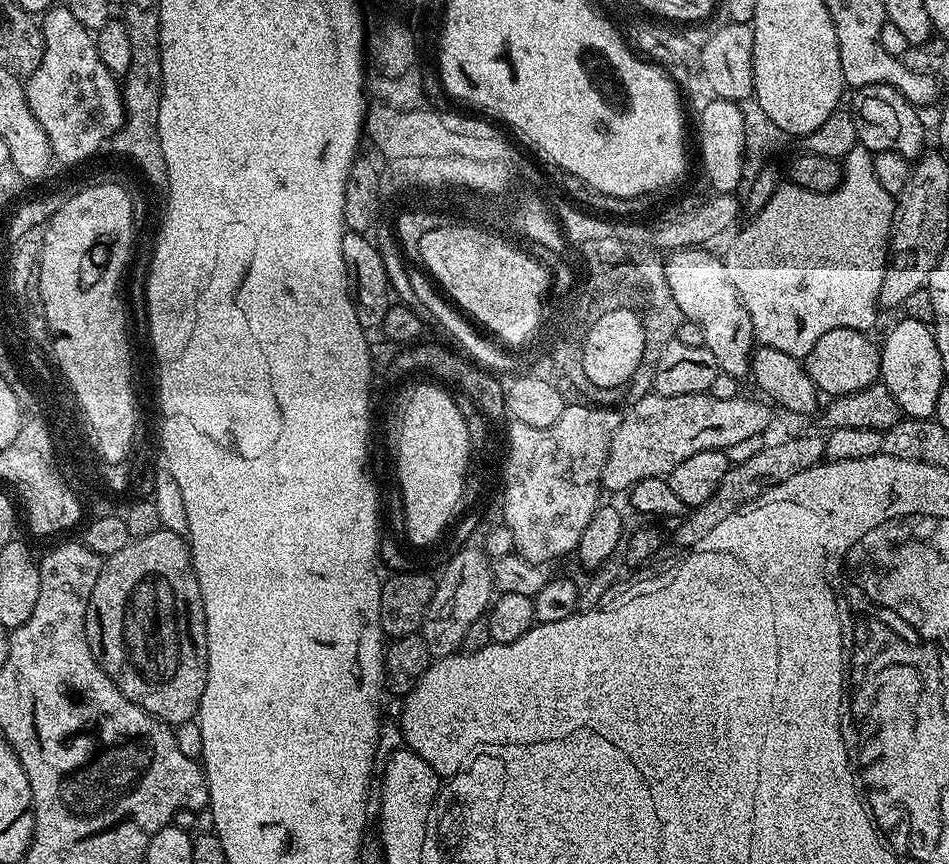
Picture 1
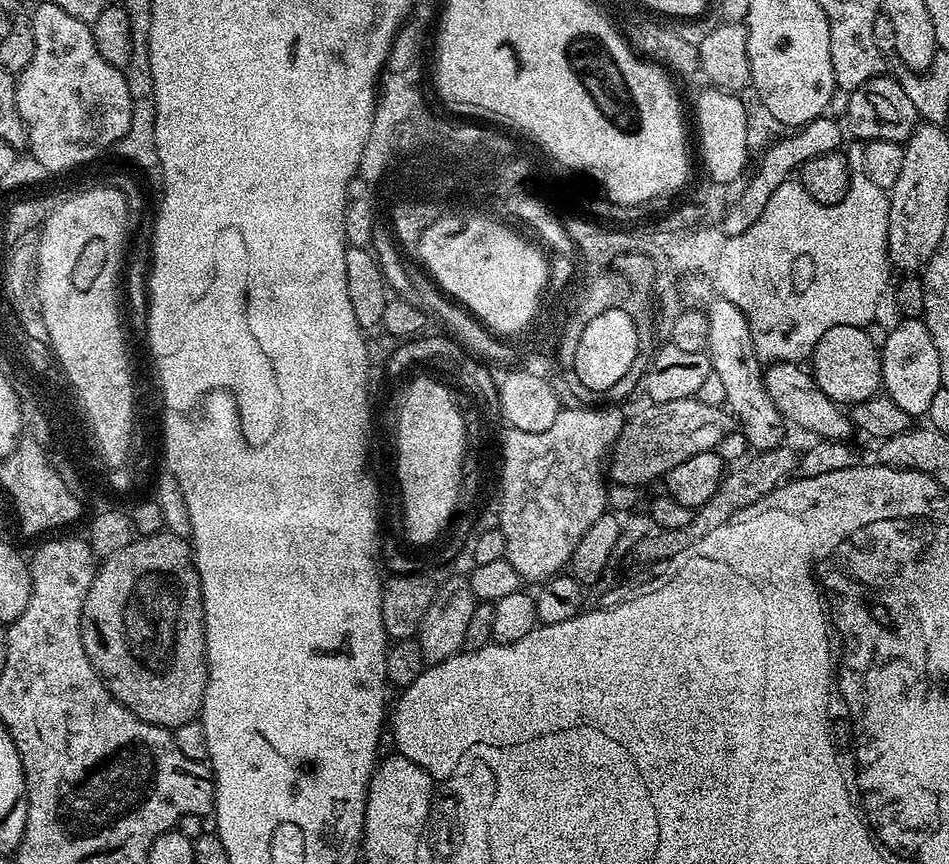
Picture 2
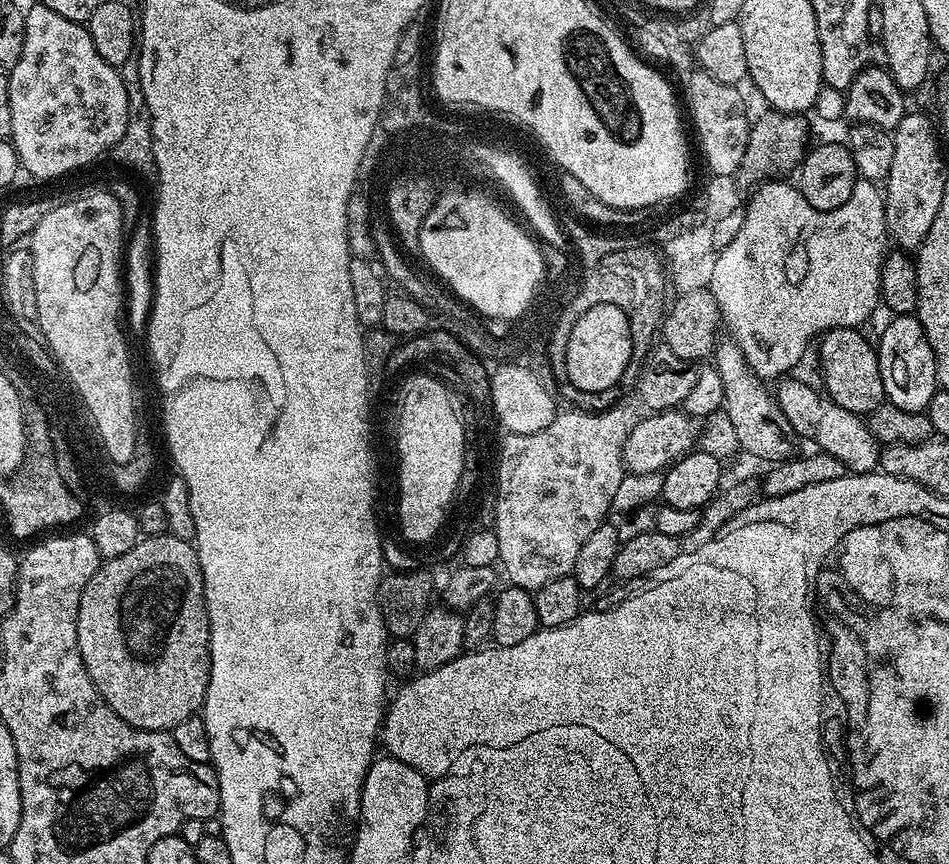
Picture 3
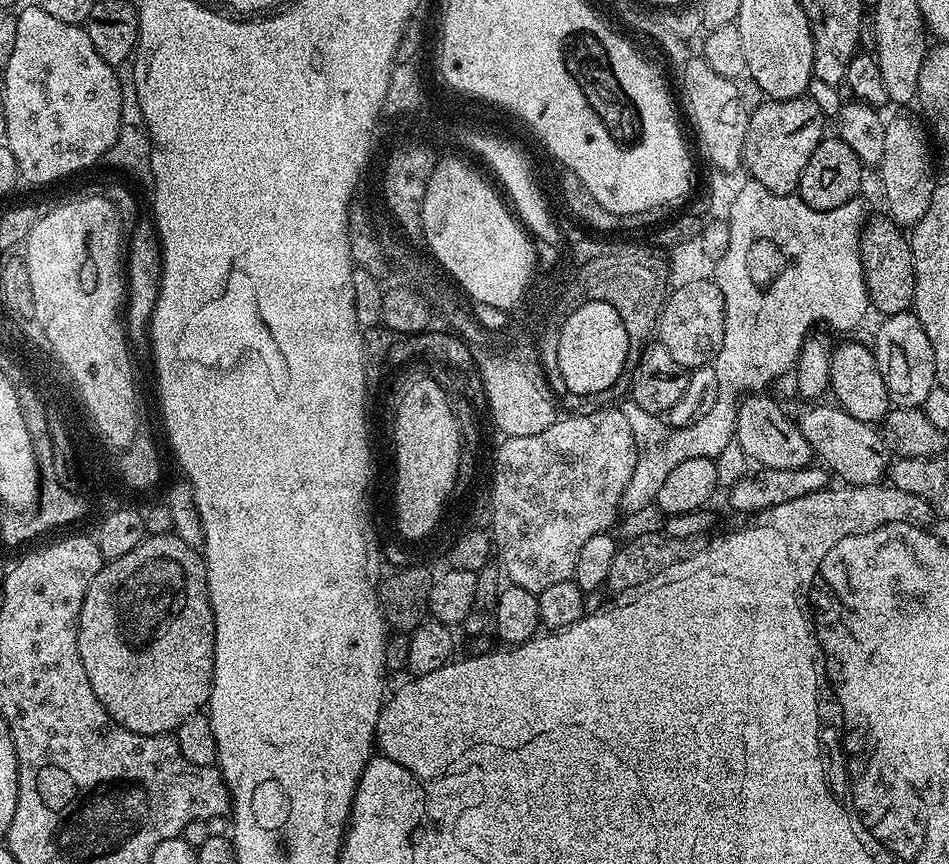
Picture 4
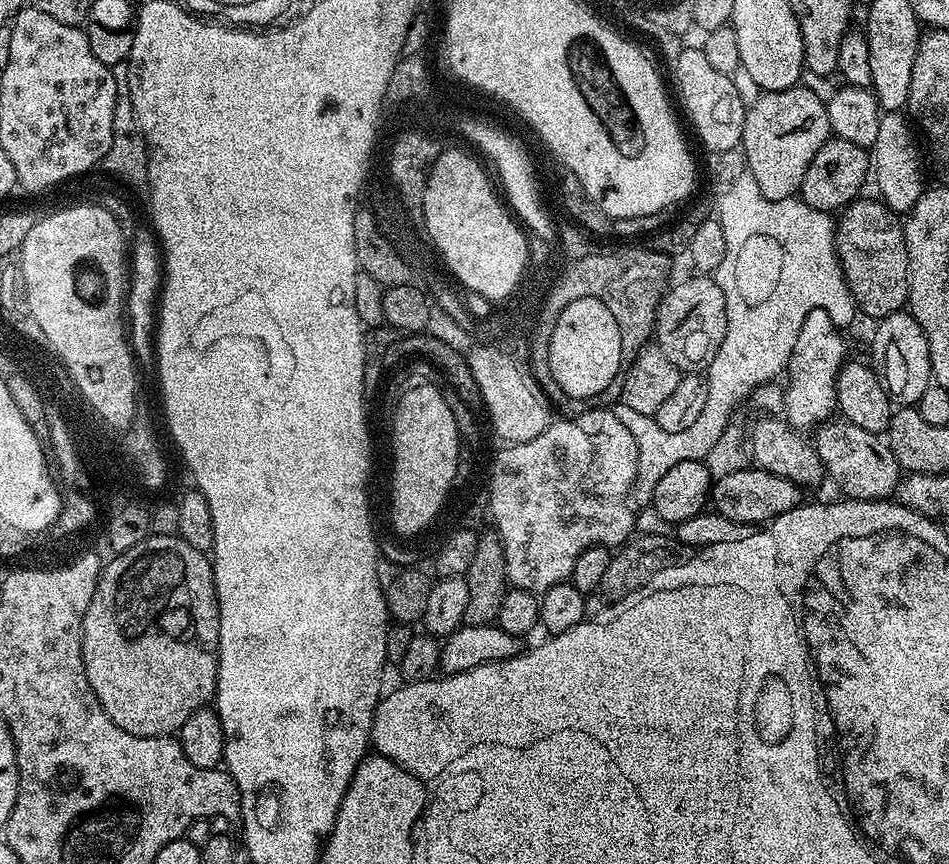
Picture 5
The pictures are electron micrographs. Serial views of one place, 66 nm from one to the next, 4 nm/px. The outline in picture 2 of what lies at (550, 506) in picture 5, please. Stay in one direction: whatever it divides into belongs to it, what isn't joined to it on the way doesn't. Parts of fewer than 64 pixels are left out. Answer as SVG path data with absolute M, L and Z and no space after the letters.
M594 406L561 407L558 418L554 418L554 422L547 430L537 432L521 430L508 436L504 512L499 528L506 538L505 557L510 566L518 570L521 581L543 582L551 576L561 575L571 565L574 546L578 546L582 534L586 534L591 524L608 508L610 484L606 479L606 465L609 463L616 439L624 429L626 416L614 408L616 406L590 407Z

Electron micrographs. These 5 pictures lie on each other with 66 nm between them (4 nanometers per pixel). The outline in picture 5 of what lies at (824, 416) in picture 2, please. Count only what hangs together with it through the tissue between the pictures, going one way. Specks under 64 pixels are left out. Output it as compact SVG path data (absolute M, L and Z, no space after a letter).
M841 422L841 424L832 424L829 423L827 426L821 427L819 431L815 433L814 443L816 446L816 453L820 455L820 460L824 464L825 473L830 477L832 476L832 480L834 483L837 484L838 487L841 488L843 495L845 497L851 498L853 500L887 500L893 494L892 491L897 491L898 485L901 483L902 480L902 469L900 463L894 458L894 454L890 450L890 446L888 445L887 439L883 435L876 435L874 433L869 432L869 430L862 430L861 426L856 426L854 424L850 424L847 422Z

